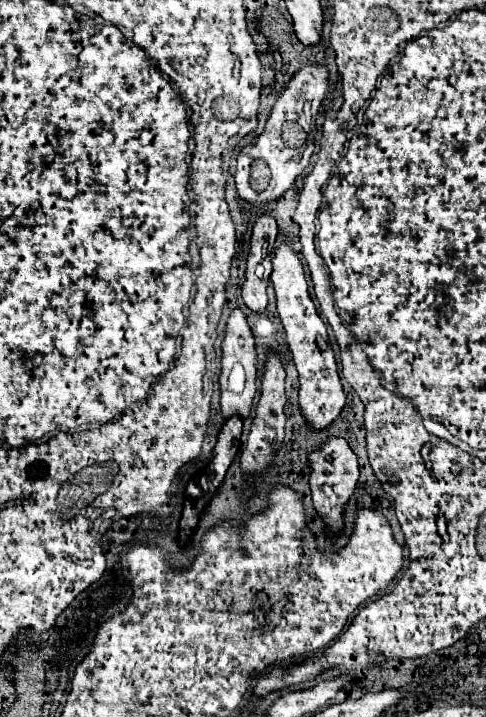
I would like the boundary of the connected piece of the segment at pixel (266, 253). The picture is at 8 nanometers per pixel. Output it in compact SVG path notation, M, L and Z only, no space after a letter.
M268 213L260 215L252 233L246 283L242 285L242 299L246 307L254 313L264 313L268 307L266 287L272 273L272 255L274 255L276 237L278 237L278 227L274 217Z

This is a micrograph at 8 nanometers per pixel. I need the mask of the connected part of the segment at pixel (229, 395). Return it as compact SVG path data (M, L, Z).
M232 311L228 319L226 337L222 341L222 373L218 377L222 391L220 405L222 405L224 421L230 419L232 415L240 415L242 419L250 415L250 407L256 395L256 371L258 371L258 353L256 353L254 335L246 323L246 315L242 311Z

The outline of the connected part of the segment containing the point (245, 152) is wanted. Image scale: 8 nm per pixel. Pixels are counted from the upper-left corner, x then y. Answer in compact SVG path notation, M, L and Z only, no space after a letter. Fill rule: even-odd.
M306 65L302 67L288 83L280 99L276 101L270 119L266 121L264 133L254 139L252 145L244 147L238 155L238 167L236 167L236 191L242 201L252 203L256 207L266 205L270 201L278 201L288 189L294 187L296 179L304 175L306 167L310 165L310 157L314 153L314 137L316 137L316 113L318 107L326 95L328 89L328 69L324 65ZM254 159L262 159L270 171L272 179L264 193L256 193L250 189L248 173Z

